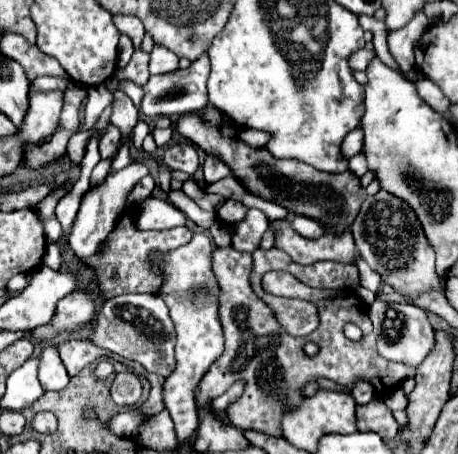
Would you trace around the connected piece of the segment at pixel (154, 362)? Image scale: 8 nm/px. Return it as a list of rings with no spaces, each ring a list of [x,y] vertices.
[[[117,295],[103,303],[87,337],[101,349],[141,363],[147,371],[169,377],[175,369],[175,325],[159,295]]]

